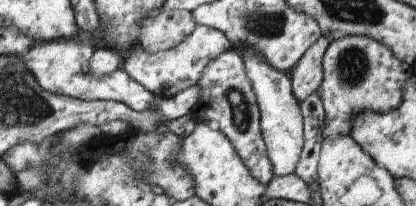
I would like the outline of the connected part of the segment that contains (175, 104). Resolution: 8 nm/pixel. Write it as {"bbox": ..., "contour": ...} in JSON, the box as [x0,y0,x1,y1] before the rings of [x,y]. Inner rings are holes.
{"bbox":[19,38,199,121],"contour":[[[78,38],[54,39],[34,44],[19,56],[20,62],[30,71],[38,86],[52,94],[63,94],[83,101],[118,101],[133,111],[156,109],[163,121],[188,115],[194,110],[199,99],[199,86],[192,85],[177,92],[169,98],[150,94],[141,84],[132,80],[121,68],[110,74],[91,75],[89,60],[94,52],[90,42],[82,42]]]}

